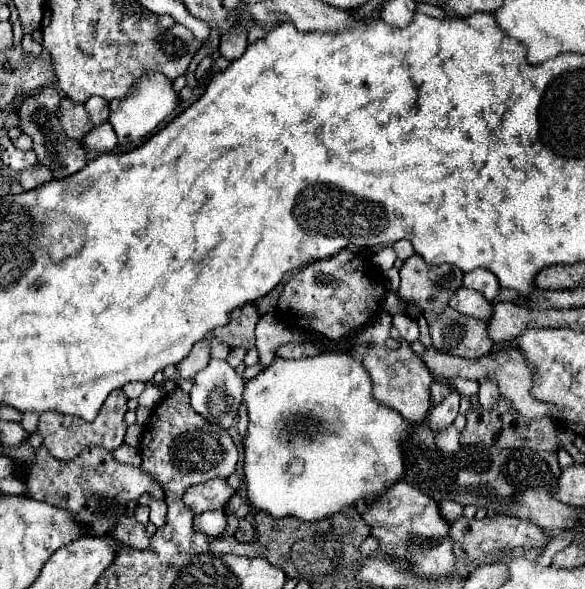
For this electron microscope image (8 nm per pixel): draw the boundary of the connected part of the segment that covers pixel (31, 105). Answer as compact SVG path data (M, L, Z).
M45 87L39 93L27 97L21 103L17 115L19 115L19 129L23 133L31 135L31 139L33 139L33 151L37 153L39 163L45 165L47 169L51 169L55 179L65 179L87 165L87 153L85 153L81 141L73 141L73 139L65 137L65 133L59 125L59 119L57 119L59 101L61 101L59 93L53 87Z

